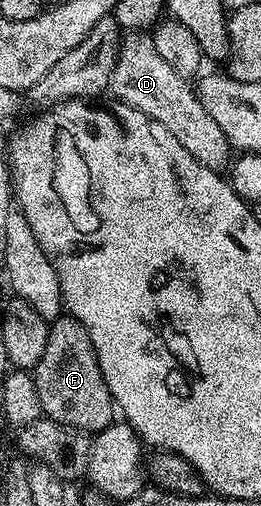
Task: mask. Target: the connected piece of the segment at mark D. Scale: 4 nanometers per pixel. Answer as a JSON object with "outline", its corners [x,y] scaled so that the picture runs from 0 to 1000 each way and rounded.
{"outline":[[[510,61],[467,79],[418,164],[425,184],[448,190],[444,198],[460,206],[498,208],[506,215],[548,219],[548,227],[625,243],[625,251],[640,251],[640,259],[655,259],[655,267],[686,275],[686,283],[701,283],[701,291],[716,291],[716,298],[732,298],[732,306],[762,314],[778,330],[835,338],[881,332],[885,289],[870,267],[854,267],[839,243],[793,227],[785,202],[759,186],[755,192],[739,186],[724,170],[736,166],[690,152],[632,123],[625,109],[594,101],[594,85],[567,63]]]}

